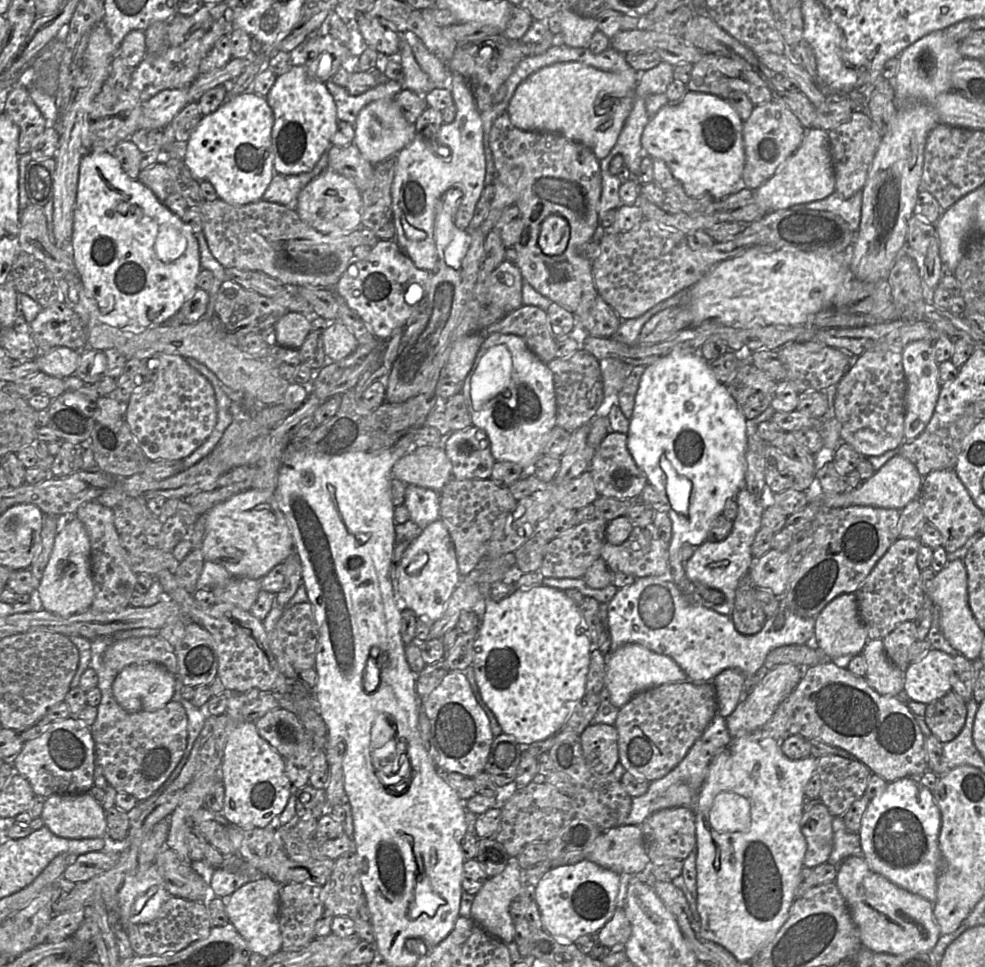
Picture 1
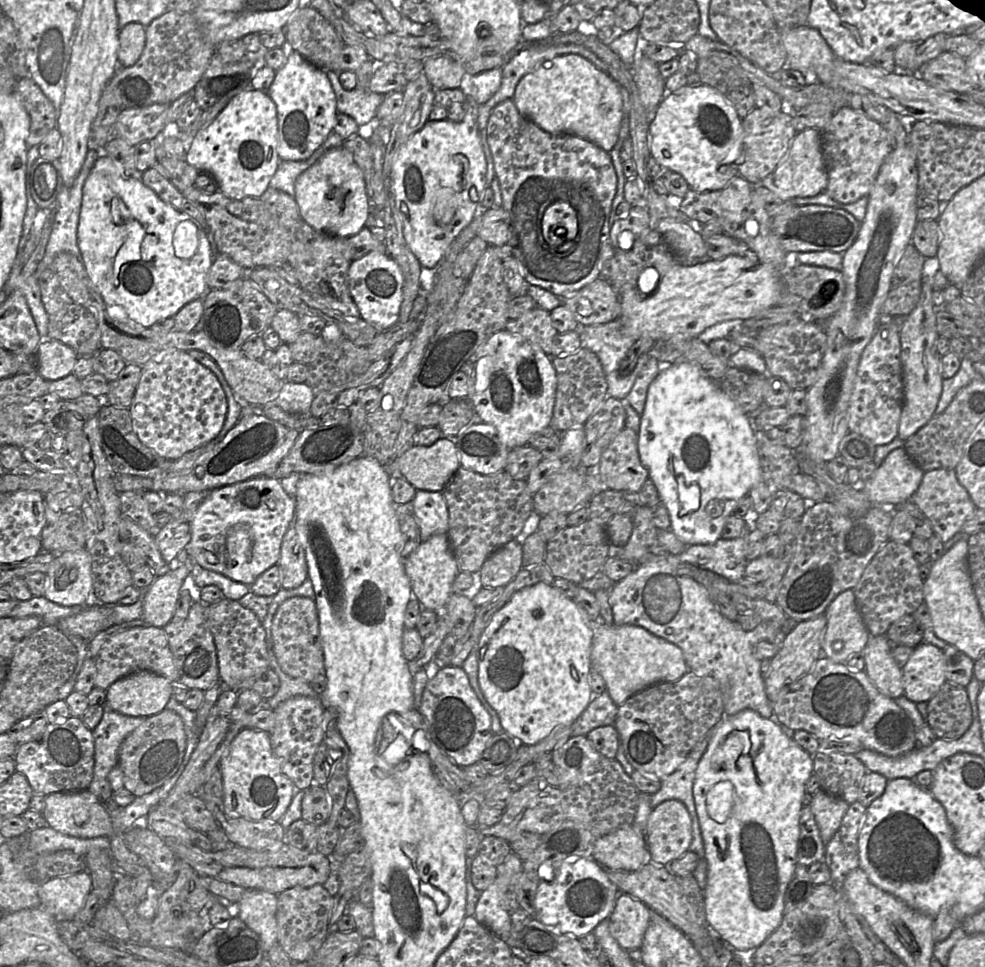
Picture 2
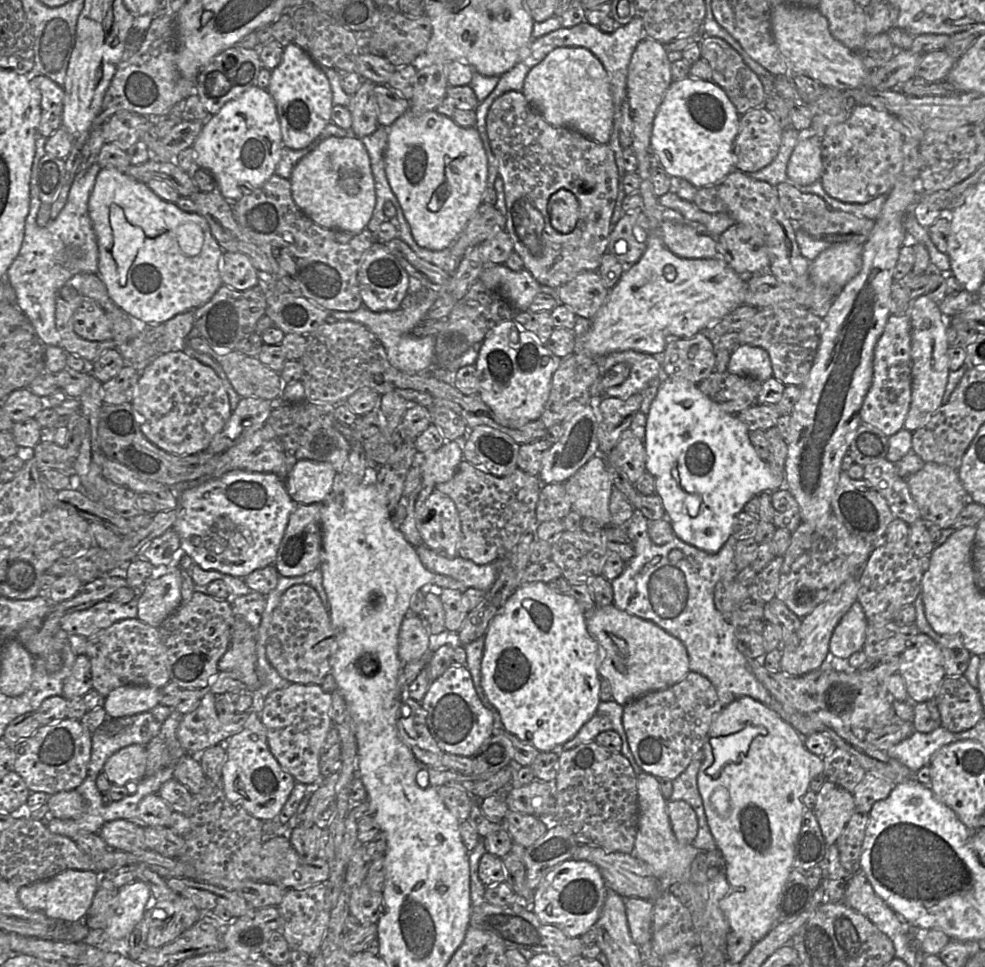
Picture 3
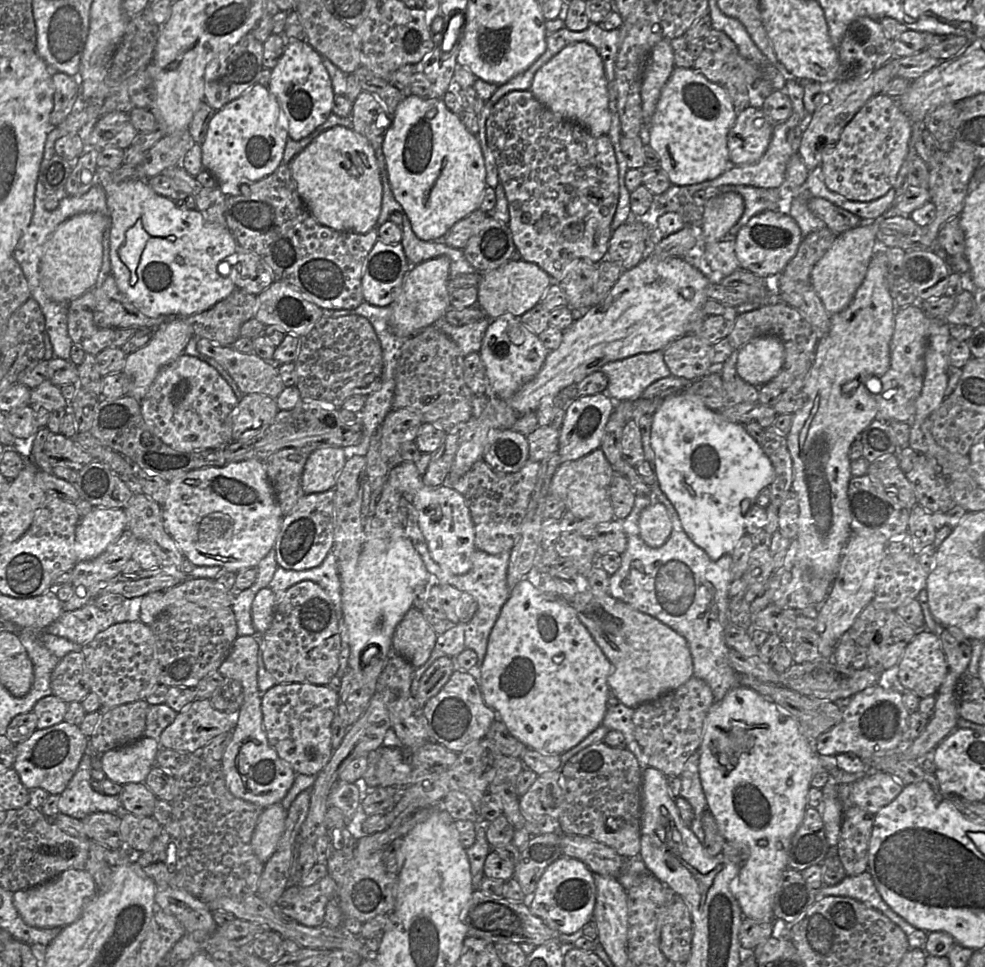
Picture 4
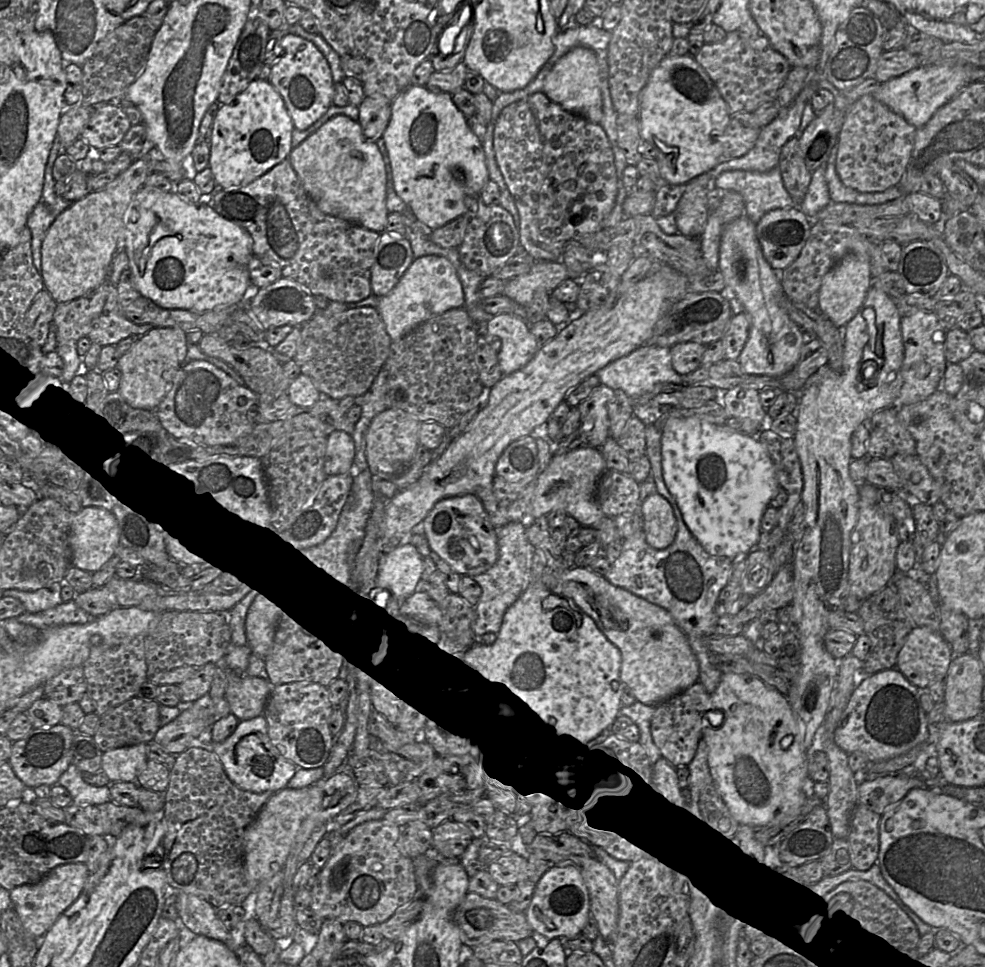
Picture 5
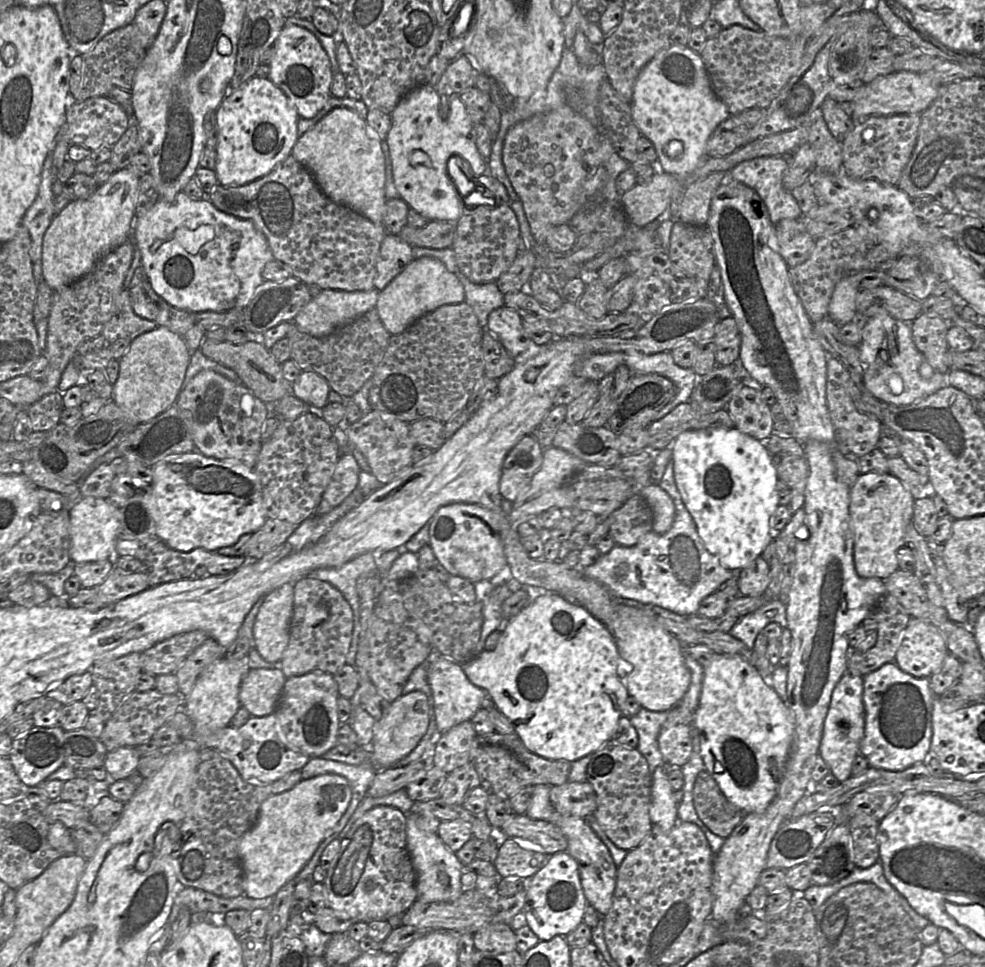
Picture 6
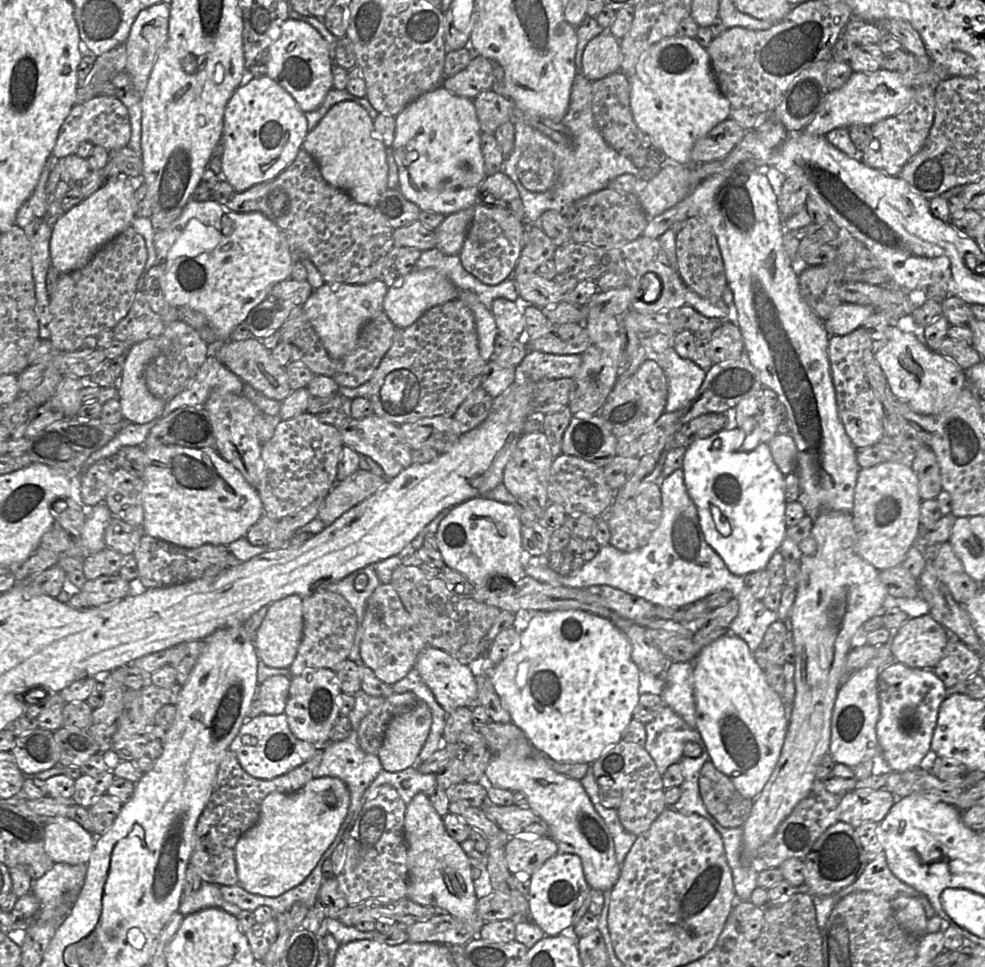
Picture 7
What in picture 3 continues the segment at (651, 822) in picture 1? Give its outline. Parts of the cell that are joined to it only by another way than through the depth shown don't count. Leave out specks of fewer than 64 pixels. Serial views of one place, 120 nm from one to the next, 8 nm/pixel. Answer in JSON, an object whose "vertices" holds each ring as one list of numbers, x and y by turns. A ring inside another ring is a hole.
{"vertices":[[668,800,667,812,677,840,692,844,698,833,698,818,692,806,683,800]]}

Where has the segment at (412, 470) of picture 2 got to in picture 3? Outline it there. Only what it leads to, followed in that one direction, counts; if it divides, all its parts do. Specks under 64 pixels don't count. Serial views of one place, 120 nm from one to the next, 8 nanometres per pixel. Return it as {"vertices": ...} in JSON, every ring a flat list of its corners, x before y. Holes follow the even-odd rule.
{"vertices":[[457,440,445,441,436,451,415,455,415,463,421,475,432,475,436,484,449,481,463,459,461,445]]}

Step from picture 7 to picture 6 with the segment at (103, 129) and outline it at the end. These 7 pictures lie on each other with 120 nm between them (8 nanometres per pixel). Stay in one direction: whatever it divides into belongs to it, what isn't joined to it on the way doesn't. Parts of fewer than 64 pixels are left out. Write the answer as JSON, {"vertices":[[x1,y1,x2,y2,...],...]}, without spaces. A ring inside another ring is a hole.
{"vertices":[[107,96,88,98,84,101,76,101,66,110,66,120,60,129,58,139,63,139,69,145,79,144,91,151,100,147,113,147,129,126,129,118,124,109]]}

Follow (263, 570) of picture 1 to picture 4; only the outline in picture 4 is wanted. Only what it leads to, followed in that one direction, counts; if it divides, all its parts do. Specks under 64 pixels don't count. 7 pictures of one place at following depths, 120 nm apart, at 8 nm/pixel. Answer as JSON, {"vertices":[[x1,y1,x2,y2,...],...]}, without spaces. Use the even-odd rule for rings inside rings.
{"vertices":[[246,460,224,467,196,469,168,483,168,496,162,506,163,526,180,552,194,566,219,566,237,573,256,568,274,548,284,516,272,491,265,463]]}

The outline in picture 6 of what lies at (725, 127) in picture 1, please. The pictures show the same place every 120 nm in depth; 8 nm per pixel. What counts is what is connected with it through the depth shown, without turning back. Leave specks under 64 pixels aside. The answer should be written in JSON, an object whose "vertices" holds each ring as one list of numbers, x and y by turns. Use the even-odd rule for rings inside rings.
{"vertices":[[672,43,642,69,634,84,631,106,633,121,641,134,654,144,662,171,681,180,687,179,707,157,708,139,716,127,731,115,727,105,715,94,700,54,688,46]]}

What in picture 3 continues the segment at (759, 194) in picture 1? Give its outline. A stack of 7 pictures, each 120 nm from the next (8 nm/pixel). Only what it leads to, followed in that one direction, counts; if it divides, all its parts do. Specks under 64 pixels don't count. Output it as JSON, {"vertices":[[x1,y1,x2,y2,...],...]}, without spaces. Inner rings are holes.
{"vertices":[[806,132,790,156,787,181,799,186,809,185,821,179,822,171,821,138]]}

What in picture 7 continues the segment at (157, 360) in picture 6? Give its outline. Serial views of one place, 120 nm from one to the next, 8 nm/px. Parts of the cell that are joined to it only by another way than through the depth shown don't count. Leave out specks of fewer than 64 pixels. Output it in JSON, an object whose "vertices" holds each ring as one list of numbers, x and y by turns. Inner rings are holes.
{"vertices":[[149,338,129,347,119,383,118,398,125,419,145,424,161,417,166,401,149,392,144,372,159,352,159,339]]}

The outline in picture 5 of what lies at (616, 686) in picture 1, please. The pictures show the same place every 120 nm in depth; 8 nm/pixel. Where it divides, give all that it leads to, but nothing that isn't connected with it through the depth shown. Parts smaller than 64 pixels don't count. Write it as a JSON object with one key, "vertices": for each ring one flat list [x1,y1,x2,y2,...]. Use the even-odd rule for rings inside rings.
{"vertices":[[570,568,567,571,558,572,558,581,556,581,556,587,553,588,553,594,570,600,594,621,599,631,618,649,621,689,628,692,635,702,657,708,697,682,697,660,689,647,685,634,674,624,666,610,618,591,607,583,603,576,580,568]]}

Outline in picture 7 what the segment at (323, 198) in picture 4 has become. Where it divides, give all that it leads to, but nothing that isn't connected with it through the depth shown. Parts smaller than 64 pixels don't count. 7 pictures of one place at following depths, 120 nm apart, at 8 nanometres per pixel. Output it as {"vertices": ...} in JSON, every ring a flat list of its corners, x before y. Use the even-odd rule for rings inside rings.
{"vertices":[[354,101,334,104,305,136,301,148,317,162,324,179,354,201,376,207,387,189,386,146,376,135,373,119]]}

